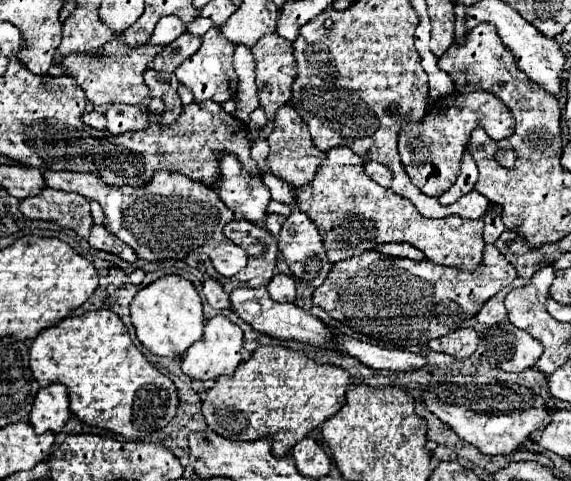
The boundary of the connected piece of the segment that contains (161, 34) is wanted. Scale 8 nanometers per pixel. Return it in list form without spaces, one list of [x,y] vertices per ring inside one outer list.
[[[165,16],[157,22],[155,32],[151,42],[153,44],[169,44],[173,40],[177,40],[179,36],[186,32],[186,25],[177,16]]]

